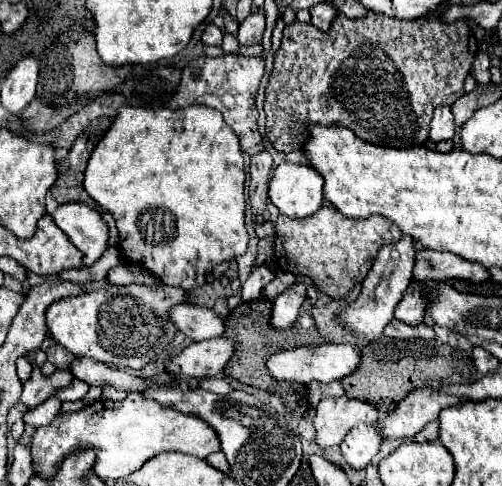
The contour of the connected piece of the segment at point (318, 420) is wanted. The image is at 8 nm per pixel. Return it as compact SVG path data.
M327 396L317 404L317 416L313 420L317 430L315 442L321 448L339 446L355 424L375 424L377 420L379 412L369 402L347 396Z

